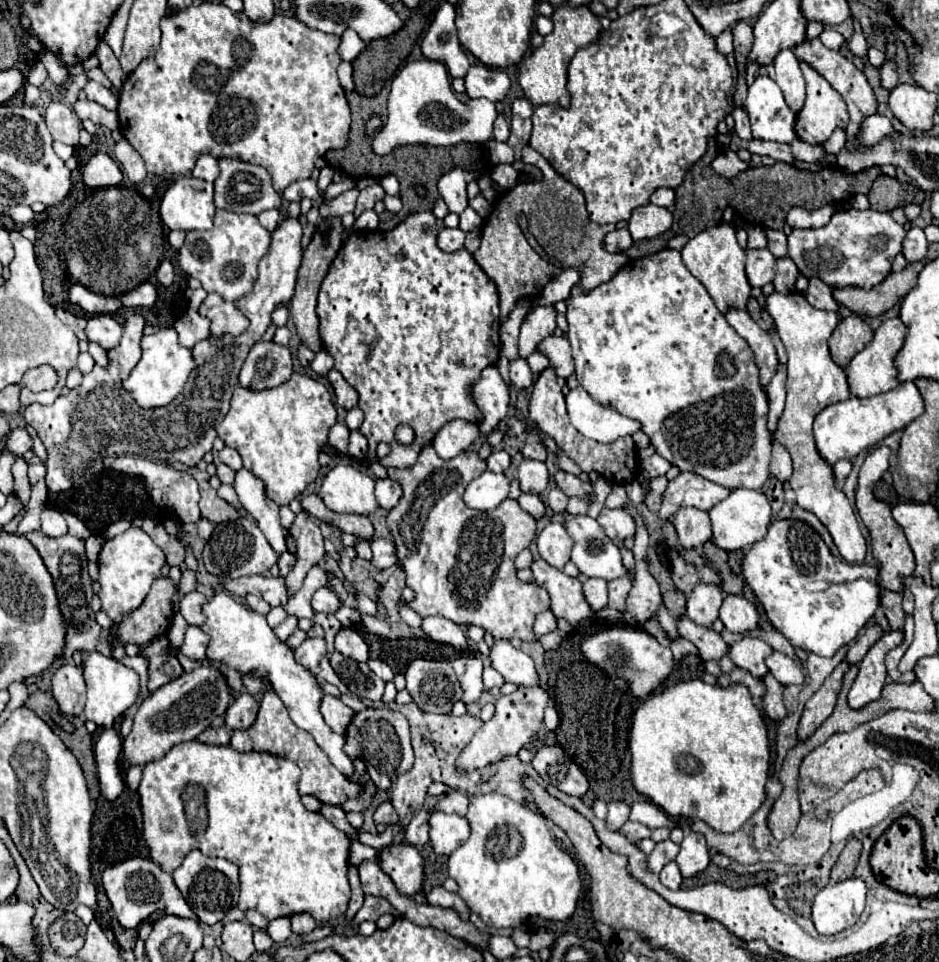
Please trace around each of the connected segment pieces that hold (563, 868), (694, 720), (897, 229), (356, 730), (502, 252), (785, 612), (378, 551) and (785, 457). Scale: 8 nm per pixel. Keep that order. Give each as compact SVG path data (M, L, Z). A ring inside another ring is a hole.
M493 793L473 797L465 817L471 825L471 837L449 855L449 875L457 881L457 893L463 897L467 907L473 909L487 927L519 927L523 919L533 915L551 921L563 921L573 915L581 891L579 869L571 855L557 847L543 817L533 813L523 803Z
M701 679L677 683L651 695L633 715L629 751L633 755L633 785L671 817L699 817L721 833L737 831L767 797L769 737L759 709L745 685L707 685Z
M837 211L821 229L793 229L789 235L789 257L805 277L819 277L829 287L865 287L879 285L891 271L891 261L901 251L905 237L903 225L881 211ZM873 239L873 245L871 245Z
M367 707L363 711L355 711L345 731L345 751L351 761L363 759L369 781L375 783L377 791L387 791L401 773L413 767L409 723L399 711L389 707Z
M501 213L487 219L483 227L481 247L473 253L477 265L491 277L491 281L497 285L499 291L499 307L501 307L501 319L509 315L515 301L519 297L539 297L543 287L549 283L551 277L559 275L561 269L553 269L553 265L537 255L537 251L527 243L525 235L521 233L517 225L517 213Z
M775 519L769 525L769 533L747 551L743 559L743 577L757 599L763 603L771 625L787 635L793 647L801 647L821 657L831 657L843 645L851 643L865 623L875 615L881 601L877 563L847 563L845 559L835 557L819 533L811 525L797 519Z
M385 537L373 539L371 541L371 549L373 549L371 563L375 567L379 567L379 569L389 569L391 565L395 565L399 561L399 557L395 555L395 543L393 543L393 539L385 539Z
M773 441L773 459L771 459L769 471L771 471L771 475L777 477L781 483L789 481L789 479L791 479L791 473L793 473L793 463L791 463L789 451L787 451L781 443L775 443L775 441Z

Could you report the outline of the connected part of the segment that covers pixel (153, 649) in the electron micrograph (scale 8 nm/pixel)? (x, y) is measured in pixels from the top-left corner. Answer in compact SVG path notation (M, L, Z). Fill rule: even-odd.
M163 635L163 637L157 637L153 639L145 649L143 653L149 657L149 691L157 691L159 687L171 683L173 679L177 679L179 675L183 675L183 667L179 665L177 657L171 657L165 653L169 645L169 639Z

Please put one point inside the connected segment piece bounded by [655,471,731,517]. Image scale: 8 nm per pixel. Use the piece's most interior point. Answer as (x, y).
(693, 490)

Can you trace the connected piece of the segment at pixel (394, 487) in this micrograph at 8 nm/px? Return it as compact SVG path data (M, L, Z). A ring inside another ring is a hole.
M389 477L375 481L375 497L383 509L387 511L393 509L401 499L401 495L403 495L403 487L399 481L393 481Z

